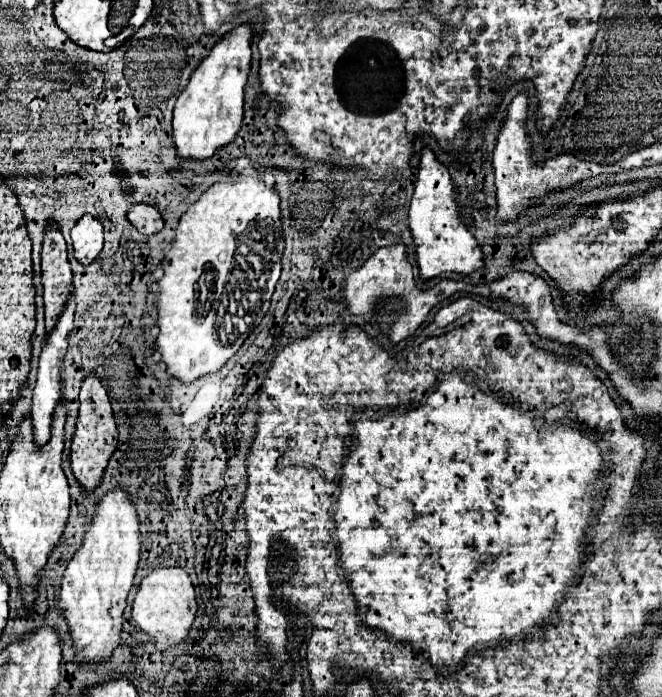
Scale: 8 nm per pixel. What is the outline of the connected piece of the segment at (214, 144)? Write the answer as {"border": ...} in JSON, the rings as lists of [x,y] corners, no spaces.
{"border":[[[240,24],[234,30],[226,32],[208,52],[206,58],[202,58],[202,62],[198,64],[198,68],[192,72],[190,82],[186,84],[186,88],[180,92],[176,106],[174,106],[174,144],[176,150],[182,158],[210,158],[220,146],[228,144],[234,140],[236,132],[240,130],[242,124],[242,102],[244,102],[244,86],[248,80],[248,72],[250,72],[250,60],[252,60],[252,50],[250,50],[250,42],[252,42],[254,30],[252,24]]]}

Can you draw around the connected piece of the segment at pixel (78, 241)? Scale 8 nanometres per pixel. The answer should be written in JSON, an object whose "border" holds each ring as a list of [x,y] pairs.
{"border":[[[84,214],[72,228],[72,246],[76,260],[82,264],[90,264],[100,254],[102,244],[104,244],[102,222],[92,214]]]}

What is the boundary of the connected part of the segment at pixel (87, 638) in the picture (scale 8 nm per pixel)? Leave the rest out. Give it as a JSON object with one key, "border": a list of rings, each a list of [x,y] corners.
{"border":[[[124,488],[108,490],[96,504],[82,544],[68,562],[62,580],[60,608],[74,638],[76,662],[106,660],[118,646],[126,596],[140,562],[140,542],[140,518],[132,496]]]}

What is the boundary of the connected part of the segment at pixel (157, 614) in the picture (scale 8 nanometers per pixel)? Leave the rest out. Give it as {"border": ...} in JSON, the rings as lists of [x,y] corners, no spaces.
{"border":[[[160,568],[142,580],[134,598],[132,618],[150,638],[154,638],[158,650],[170,650],[180,642],[186,642],[196,610],[198,604],[190,576],[182,568]]]}

